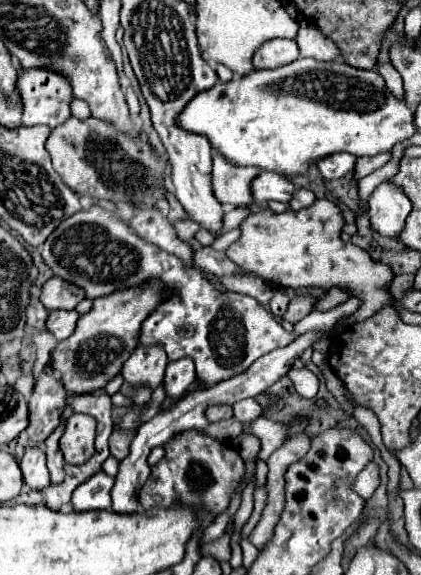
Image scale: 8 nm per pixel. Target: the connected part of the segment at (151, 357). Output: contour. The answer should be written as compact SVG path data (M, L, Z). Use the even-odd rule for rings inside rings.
M140 347L122 367L122 377L132 387L156 389L164 379L168 357L162 347Z

